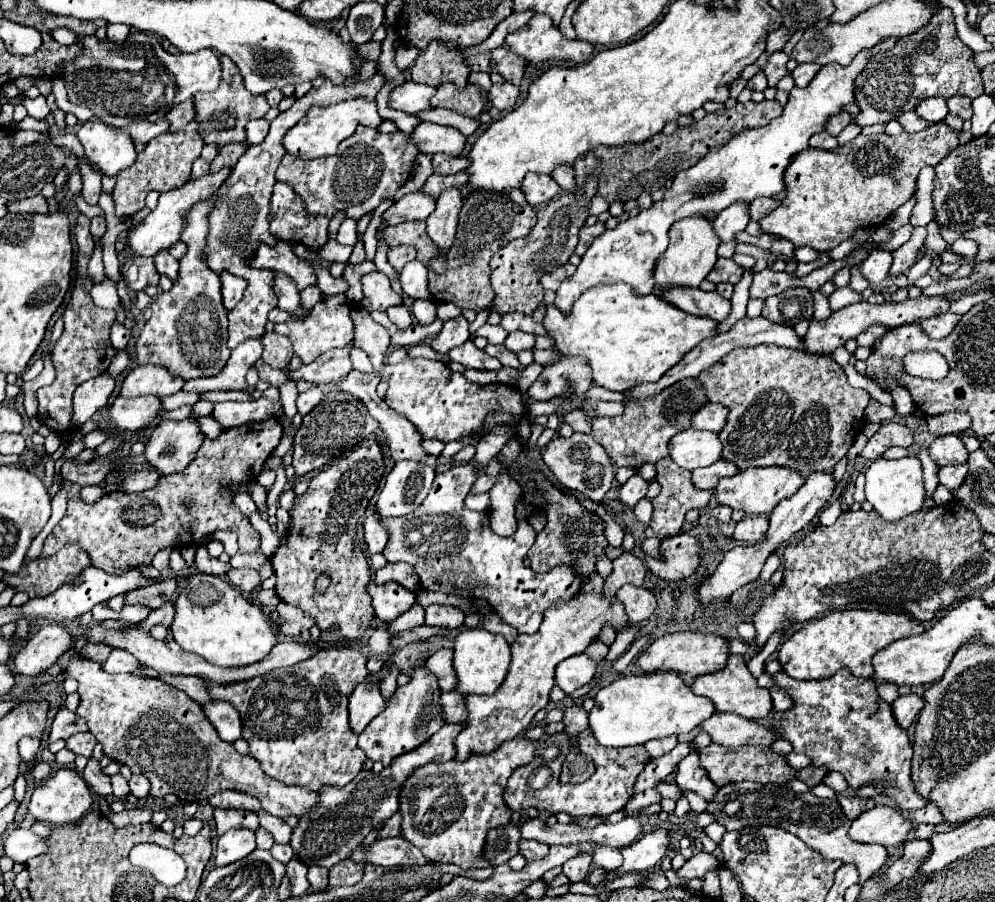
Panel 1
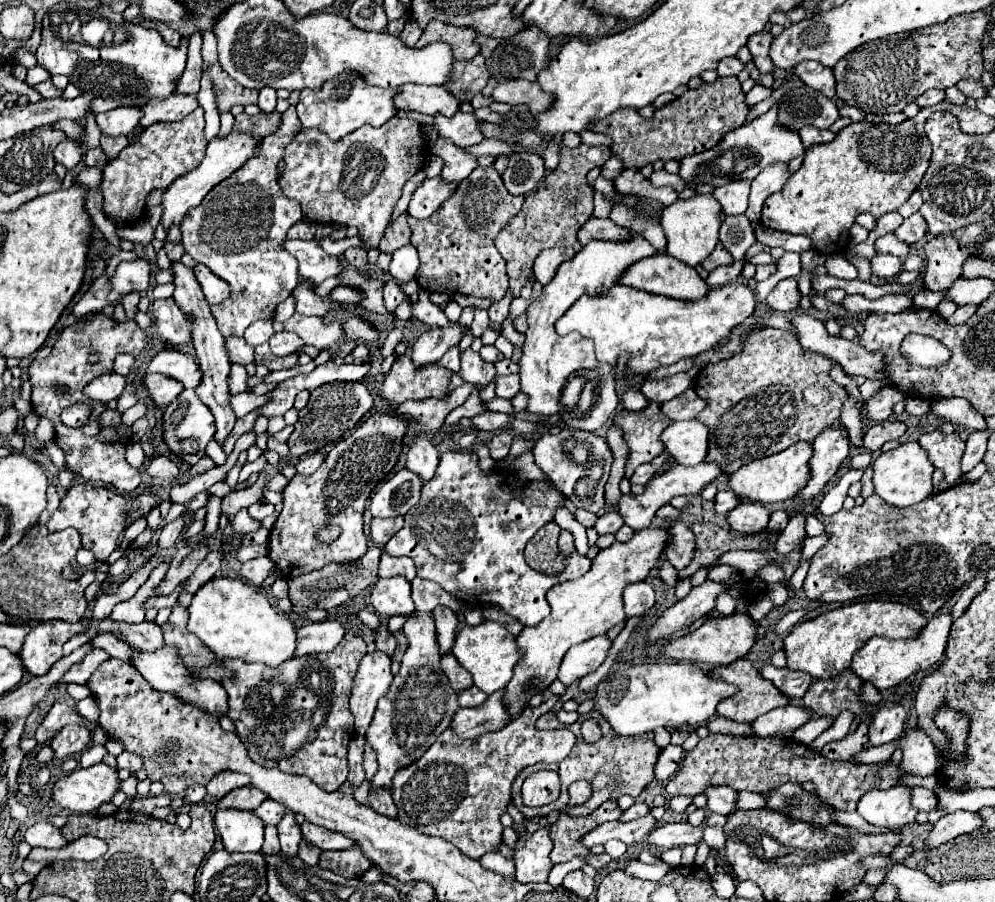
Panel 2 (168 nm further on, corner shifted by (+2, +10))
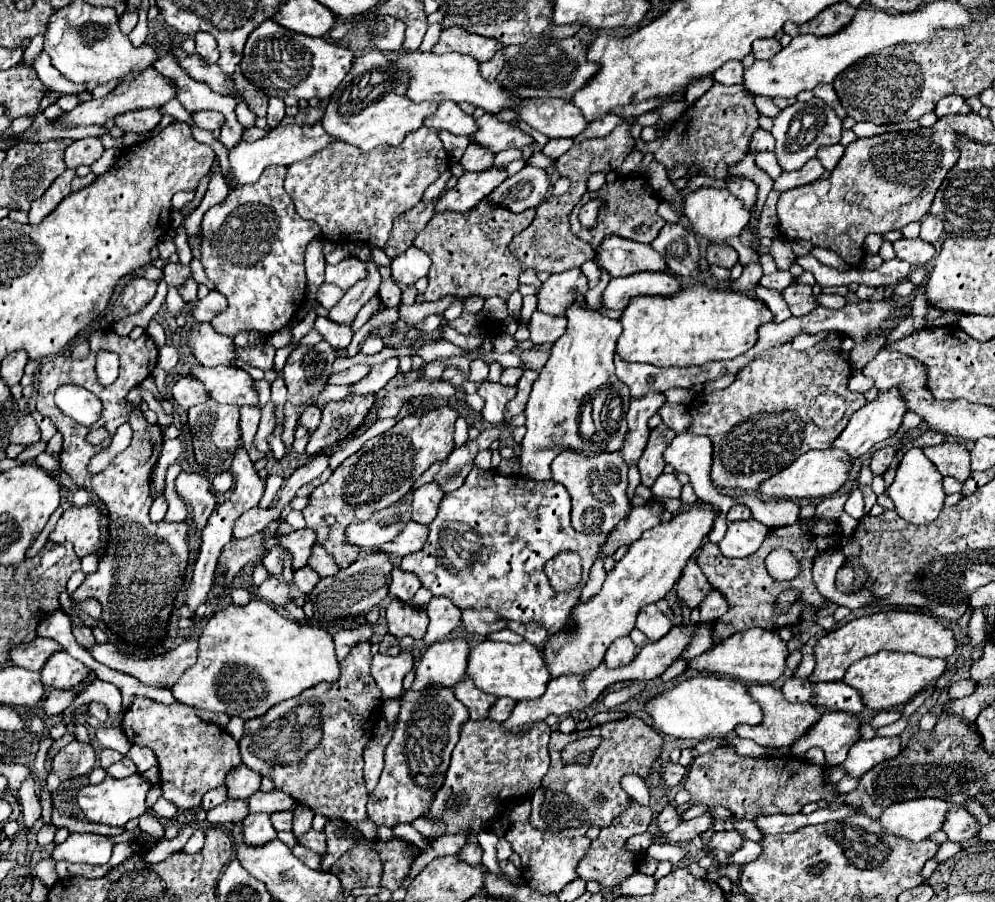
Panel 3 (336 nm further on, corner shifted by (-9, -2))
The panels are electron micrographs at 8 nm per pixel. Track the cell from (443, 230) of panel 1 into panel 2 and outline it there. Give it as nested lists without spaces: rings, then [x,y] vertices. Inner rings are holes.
[[[439,138],[433,146],[433,154],[443,158],[445,166],[443,166],[443,180],[457,180],[461,182],[463,178],[467,178],[475,168],[477,168],[477,158],[473,154],[467,152],[467,148],[455,146],[451,140]]]

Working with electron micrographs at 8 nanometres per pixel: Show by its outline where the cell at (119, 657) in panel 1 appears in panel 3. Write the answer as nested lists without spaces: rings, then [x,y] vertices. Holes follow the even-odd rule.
[[[52,690],[44,702],[44,712],[46,714],[62,714],[74,700],[78,692],[74,690]]]

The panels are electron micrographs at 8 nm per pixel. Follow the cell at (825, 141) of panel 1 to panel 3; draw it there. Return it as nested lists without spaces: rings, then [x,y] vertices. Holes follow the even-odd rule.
[[[834,144],[834,146],[824,146],[824,148],[820,148],[820,152],[816,154],[816,158],[822,162],[822,166],[830,172],[836,164],[838,164],[838,160],[842,158],[842,154],[844,154],[844,146],[842,144]]]

